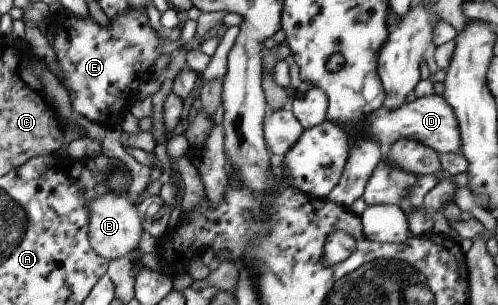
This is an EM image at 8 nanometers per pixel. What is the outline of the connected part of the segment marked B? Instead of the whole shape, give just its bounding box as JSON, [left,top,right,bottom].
[88,191,141,261]

